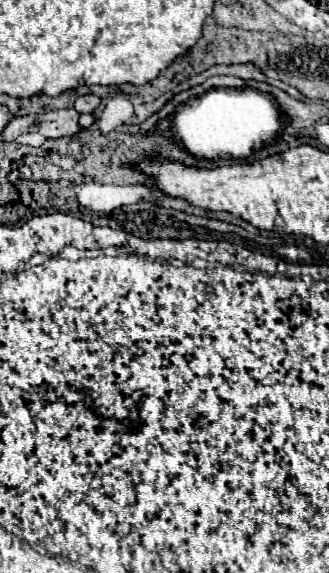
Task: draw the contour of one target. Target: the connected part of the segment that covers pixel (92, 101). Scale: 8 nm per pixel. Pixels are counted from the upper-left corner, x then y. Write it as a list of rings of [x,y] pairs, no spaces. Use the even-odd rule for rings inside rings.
[[[87,94],[87,96],[79,96],[79,98],[75,100],[75,110],[77,110],[79,114],[83,114],[83,112],[93,112],[99,104],[101,104],[101,98],[99,98],[99,96]]]

